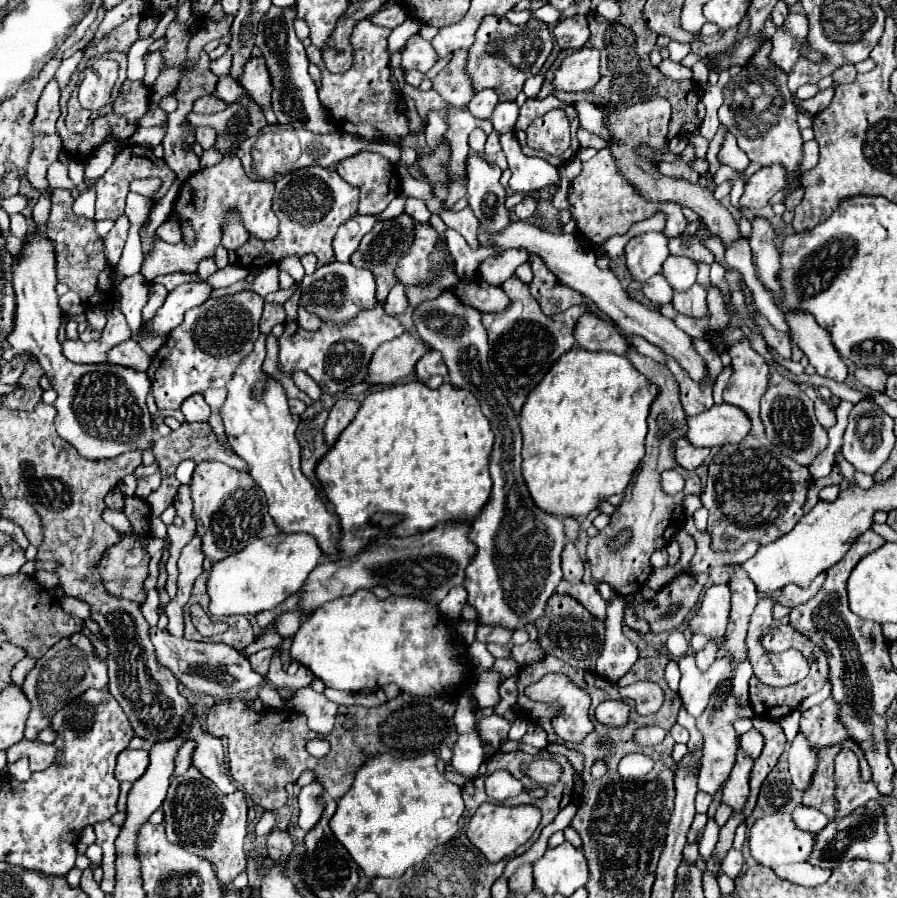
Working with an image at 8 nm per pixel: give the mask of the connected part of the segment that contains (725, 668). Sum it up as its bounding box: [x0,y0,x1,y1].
[679,655,735,717]

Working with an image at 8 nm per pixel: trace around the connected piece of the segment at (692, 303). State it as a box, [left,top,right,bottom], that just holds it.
[673,285,707,319]

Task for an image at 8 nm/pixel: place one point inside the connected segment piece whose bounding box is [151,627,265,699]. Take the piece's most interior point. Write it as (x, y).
(215, 669)

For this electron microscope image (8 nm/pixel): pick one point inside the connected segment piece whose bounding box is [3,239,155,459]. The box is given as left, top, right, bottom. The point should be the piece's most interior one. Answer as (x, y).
(101, 411)

